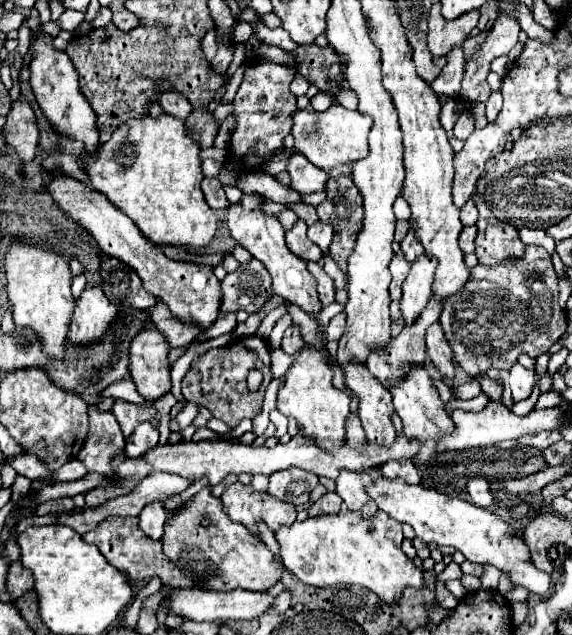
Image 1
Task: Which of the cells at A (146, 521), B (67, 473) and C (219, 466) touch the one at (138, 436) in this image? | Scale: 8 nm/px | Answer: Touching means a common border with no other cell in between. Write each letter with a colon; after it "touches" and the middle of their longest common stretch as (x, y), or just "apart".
A: apart
B: apart
C: touches (149, 450)

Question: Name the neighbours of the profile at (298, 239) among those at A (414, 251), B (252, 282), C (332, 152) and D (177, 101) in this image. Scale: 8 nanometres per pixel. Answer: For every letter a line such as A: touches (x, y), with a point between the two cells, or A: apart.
A: apart
B: apart
C: apart
D: apart

